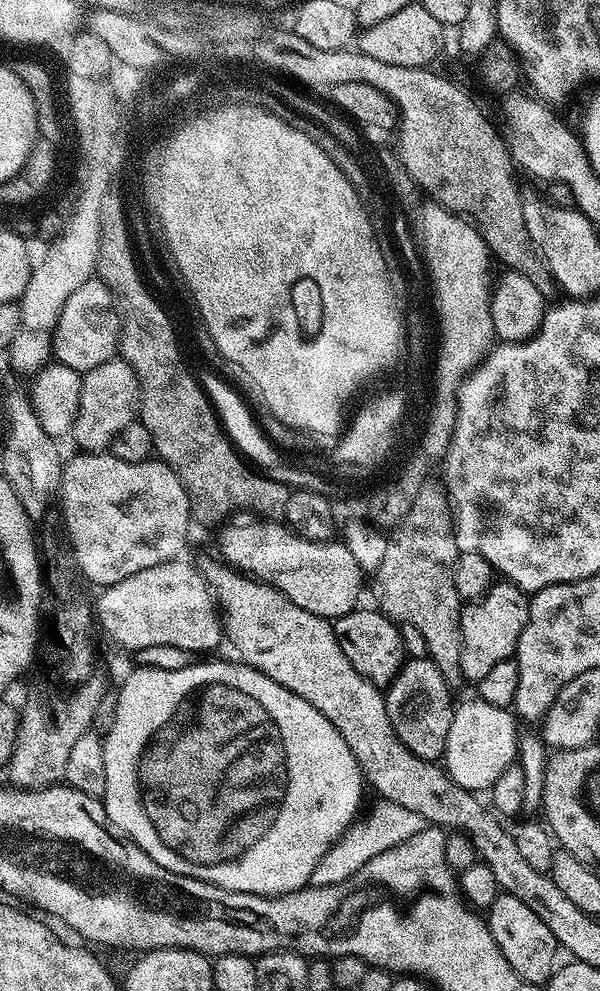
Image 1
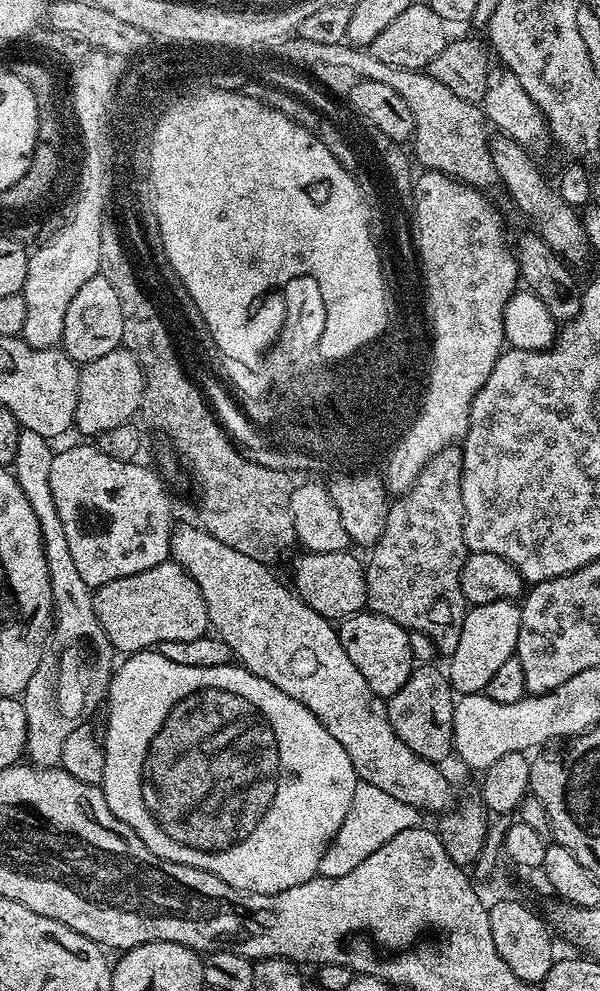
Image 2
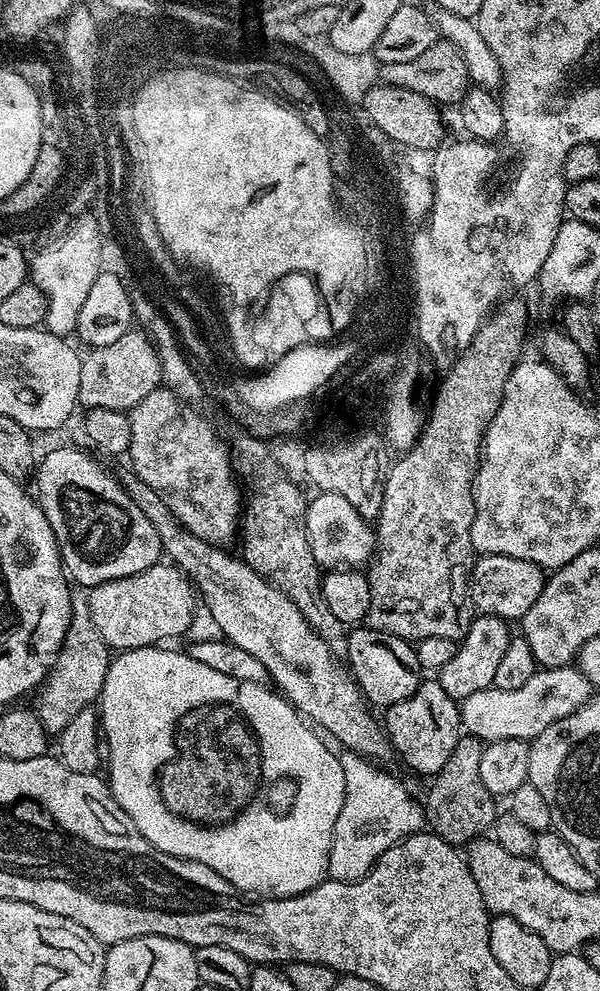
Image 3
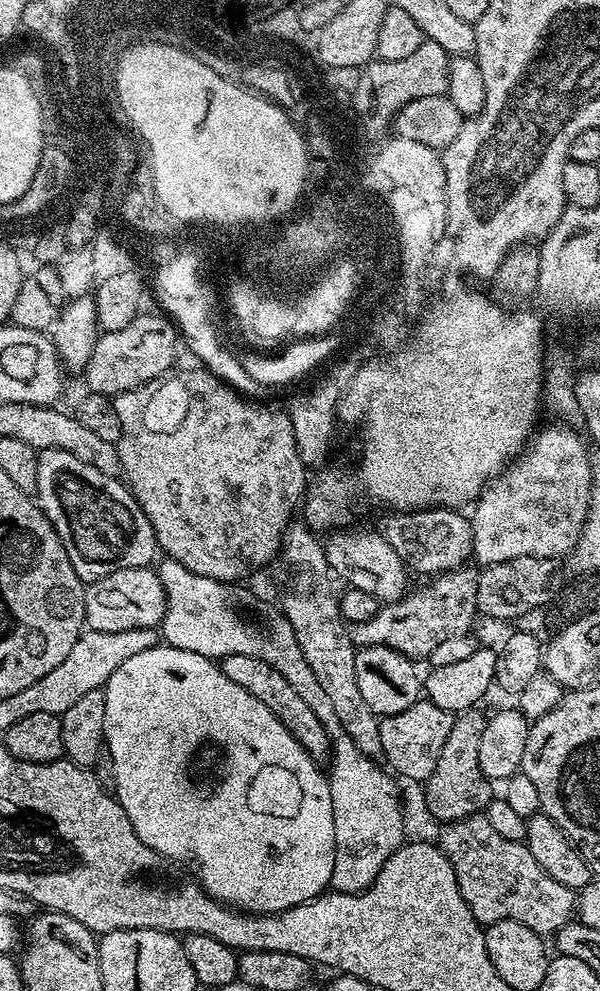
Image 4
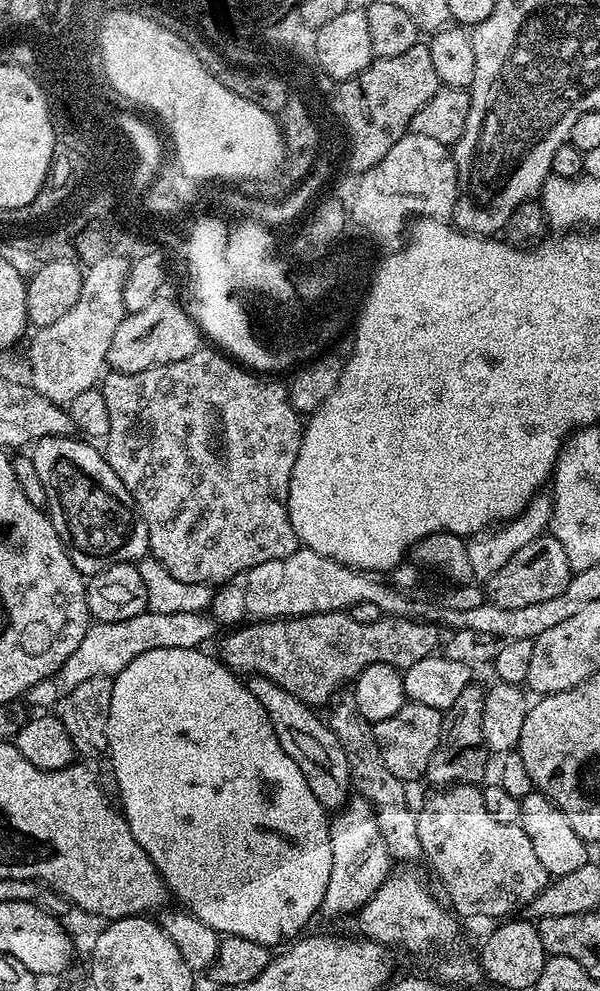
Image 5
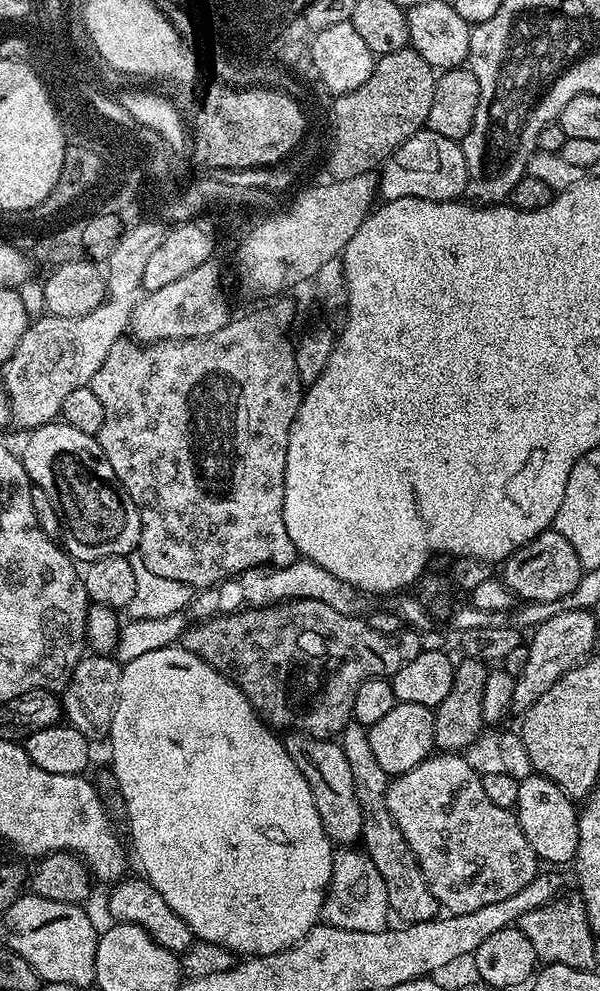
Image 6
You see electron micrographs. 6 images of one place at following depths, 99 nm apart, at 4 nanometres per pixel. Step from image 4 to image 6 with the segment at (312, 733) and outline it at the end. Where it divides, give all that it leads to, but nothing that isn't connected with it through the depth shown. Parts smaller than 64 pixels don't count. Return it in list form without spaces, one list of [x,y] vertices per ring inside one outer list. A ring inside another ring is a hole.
[[[289,731],[283,741],[294,766],[298,766],[302,778],[306,778],[314,794],[314,806],[318,806],[318,814],[333,845],[355,845],[362,834],[362,806],[358,802],[358,794],[354,794],[354,774],[350,774],[350,762],[346,762],[346,754],[339,743],[332,738],[319,740],[304,732],[293,731]]]

